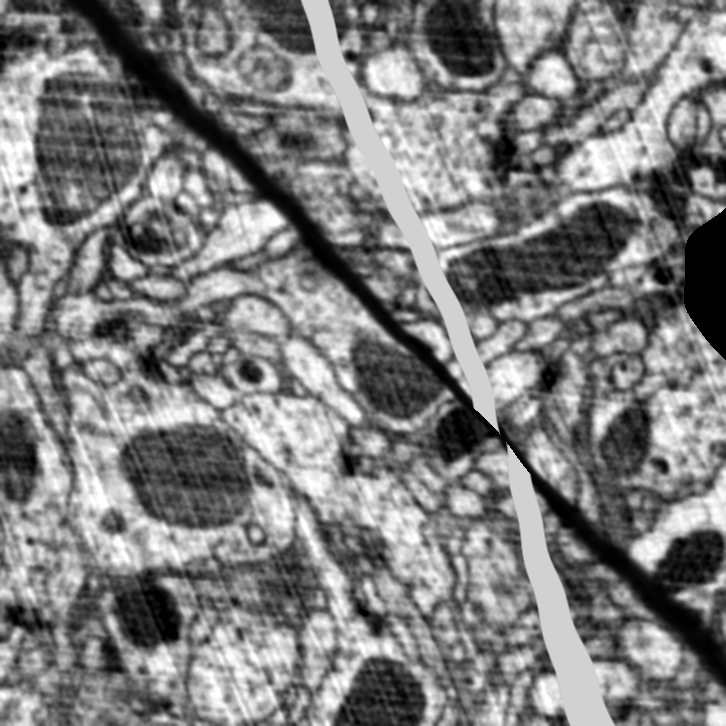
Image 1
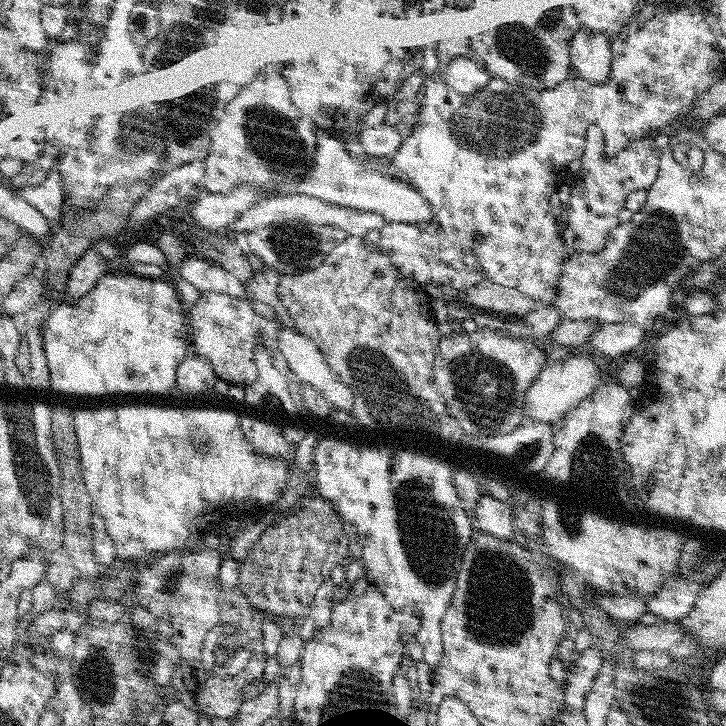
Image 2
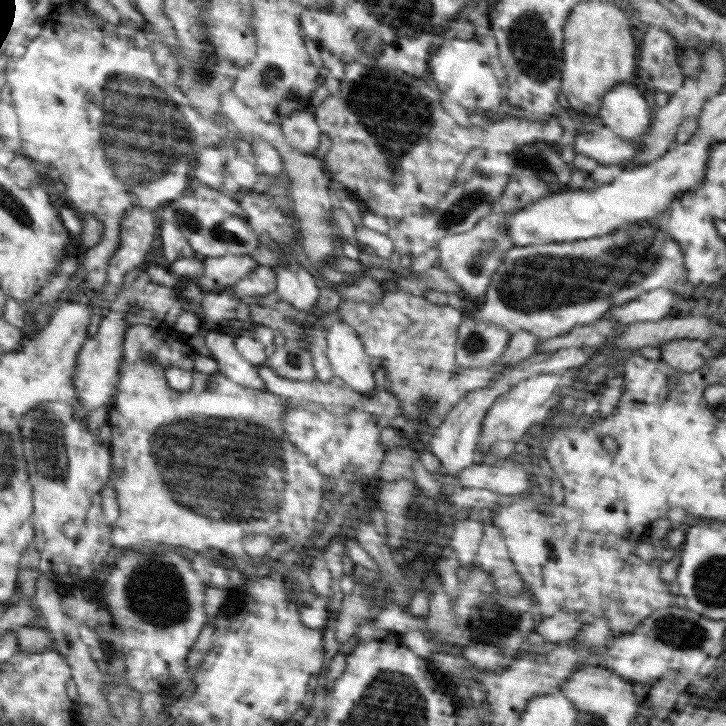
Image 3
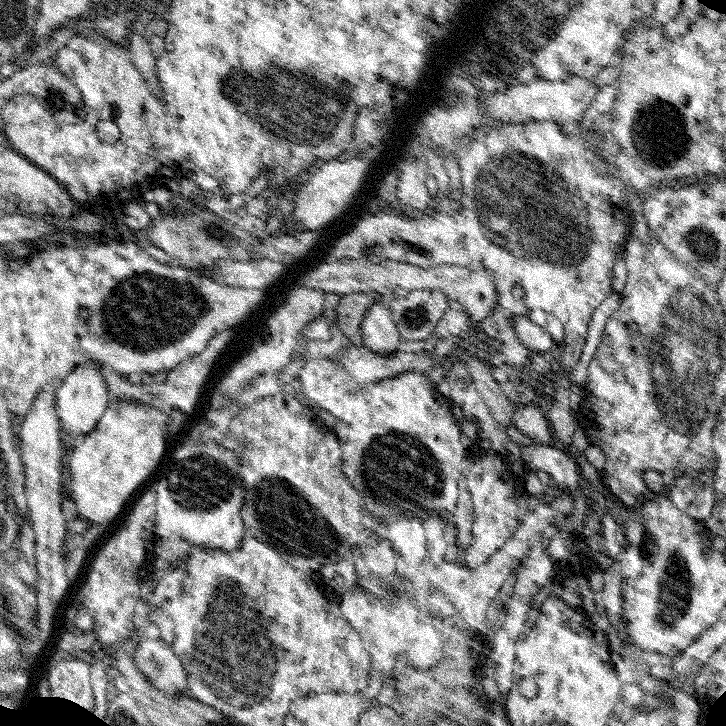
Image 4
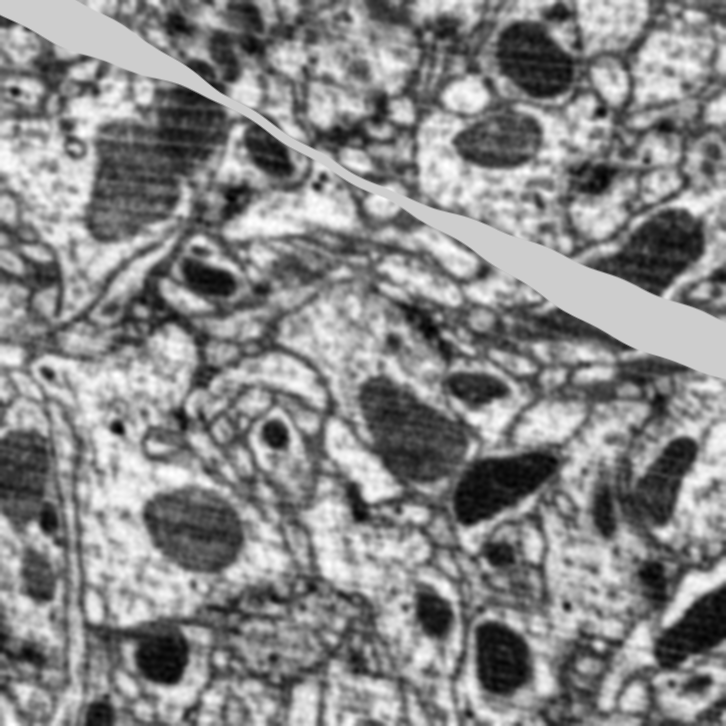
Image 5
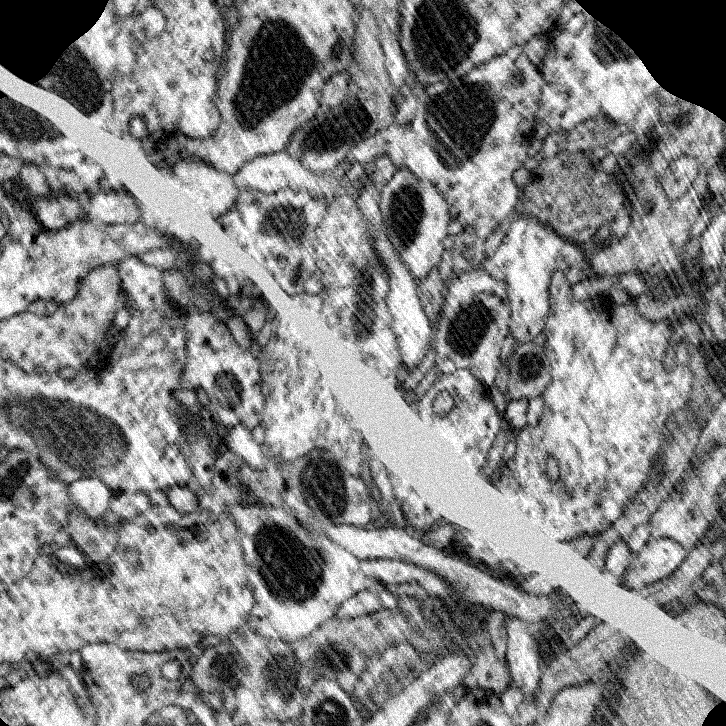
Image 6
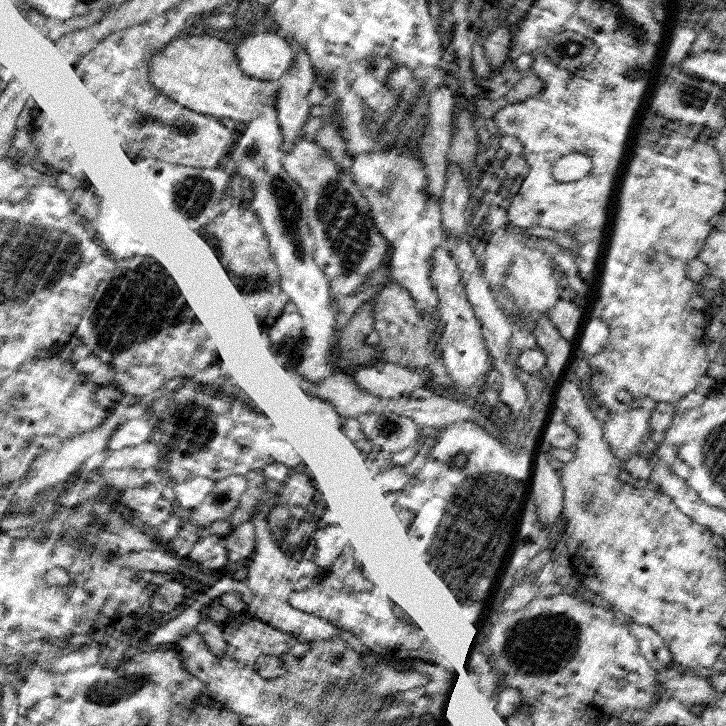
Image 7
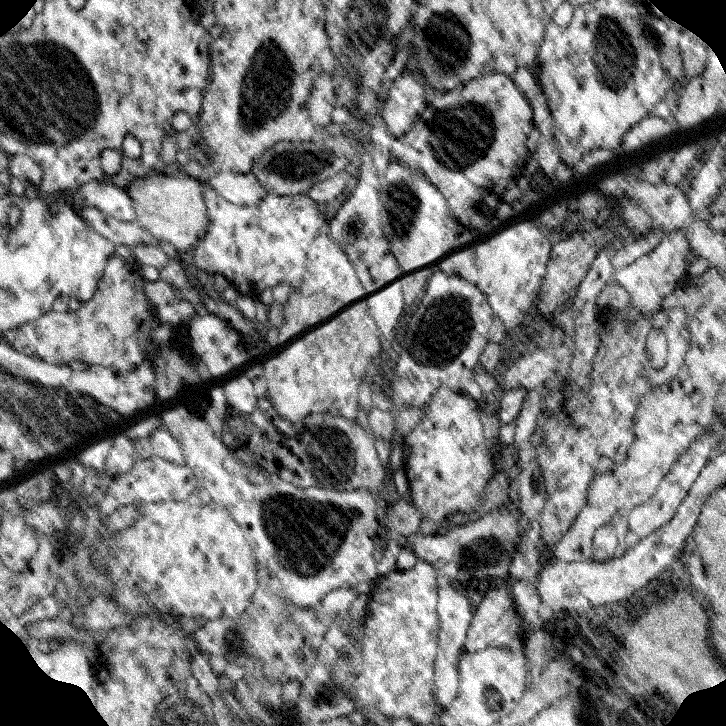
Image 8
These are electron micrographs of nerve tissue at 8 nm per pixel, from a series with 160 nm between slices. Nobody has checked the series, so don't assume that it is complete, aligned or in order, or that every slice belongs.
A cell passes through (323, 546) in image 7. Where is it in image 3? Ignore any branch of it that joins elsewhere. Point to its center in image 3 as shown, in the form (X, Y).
(232, 365)

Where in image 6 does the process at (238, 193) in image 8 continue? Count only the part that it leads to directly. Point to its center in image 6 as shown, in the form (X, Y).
(269, 172)

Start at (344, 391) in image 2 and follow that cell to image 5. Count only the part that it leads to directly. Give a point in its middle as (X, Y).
(275, 369)

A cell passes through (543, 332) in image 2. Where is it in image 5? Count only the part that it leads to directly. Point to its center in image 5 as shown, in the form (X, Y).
(522, 367)

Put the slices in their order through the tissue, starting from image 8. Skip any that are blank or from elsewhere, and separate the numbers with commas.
8, 6, 2, 5, 1, 3, 7, 4

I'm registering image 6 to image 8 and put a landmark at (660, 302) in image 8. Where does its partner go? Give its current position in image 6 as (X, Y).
(672, 322)

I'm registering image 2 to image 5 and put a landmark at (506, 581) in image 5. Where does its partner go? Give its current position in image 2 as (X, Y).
(502, 498)

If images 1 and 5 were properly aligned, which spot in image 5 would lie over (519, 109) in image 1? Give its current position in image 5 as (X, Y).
(584, 132)

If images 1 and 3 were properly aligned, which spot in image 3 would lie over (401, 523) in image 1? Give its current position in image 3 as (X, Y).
(427, 534)

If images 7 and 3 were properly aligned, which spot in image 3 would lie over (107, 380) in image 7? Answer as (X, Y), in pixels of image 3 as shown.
(299, 98)

